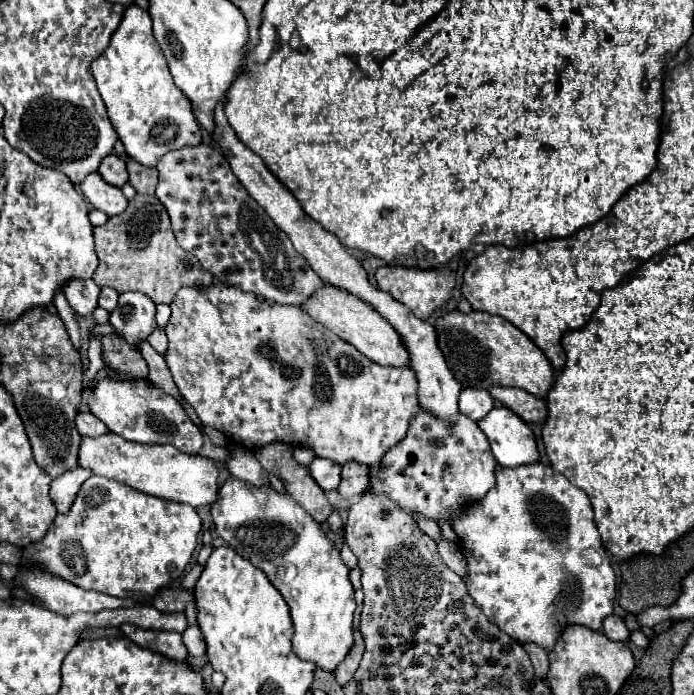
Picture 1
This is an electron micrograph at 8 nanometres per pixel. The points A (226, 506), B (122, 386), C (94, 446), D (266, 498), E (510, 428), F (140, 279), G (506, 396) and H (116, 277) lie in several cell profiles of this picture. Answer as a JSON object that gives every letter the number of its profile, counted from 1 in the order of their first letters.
{"A":1,"B":2,"C":3,"D":1,"E":4,"F":5,"G":6,"H":5}

